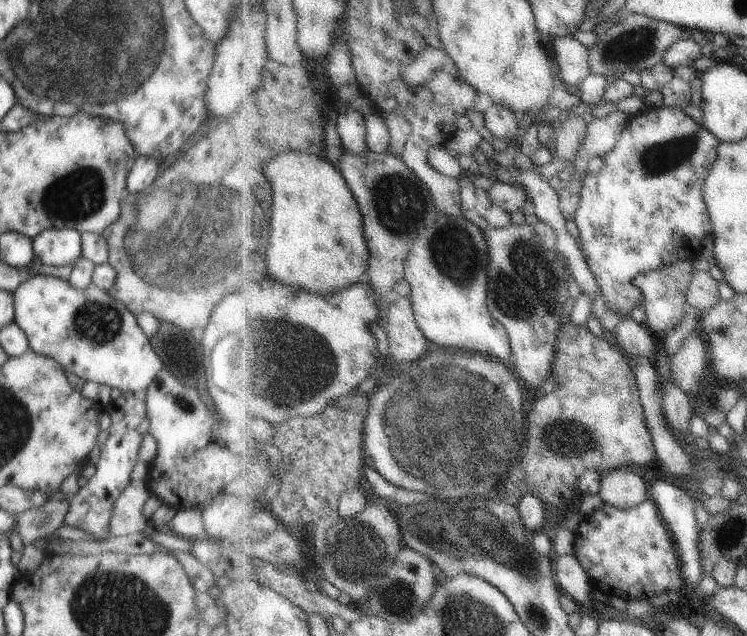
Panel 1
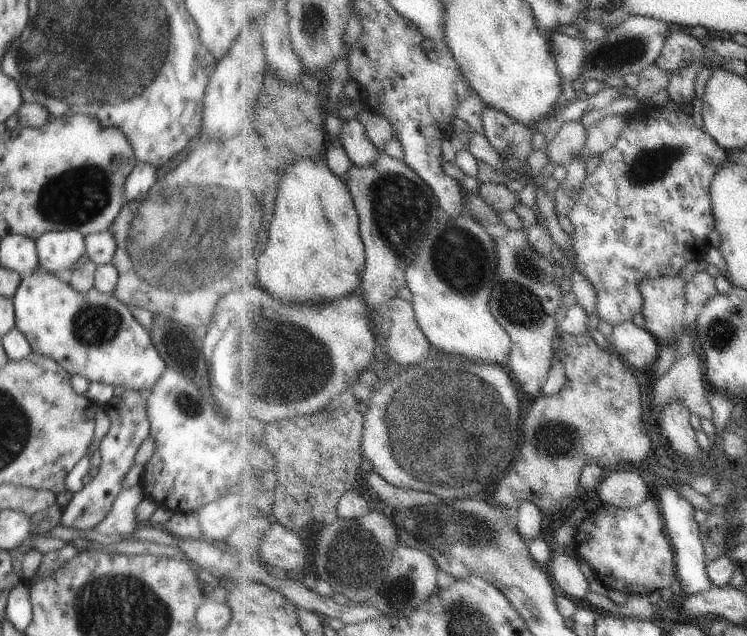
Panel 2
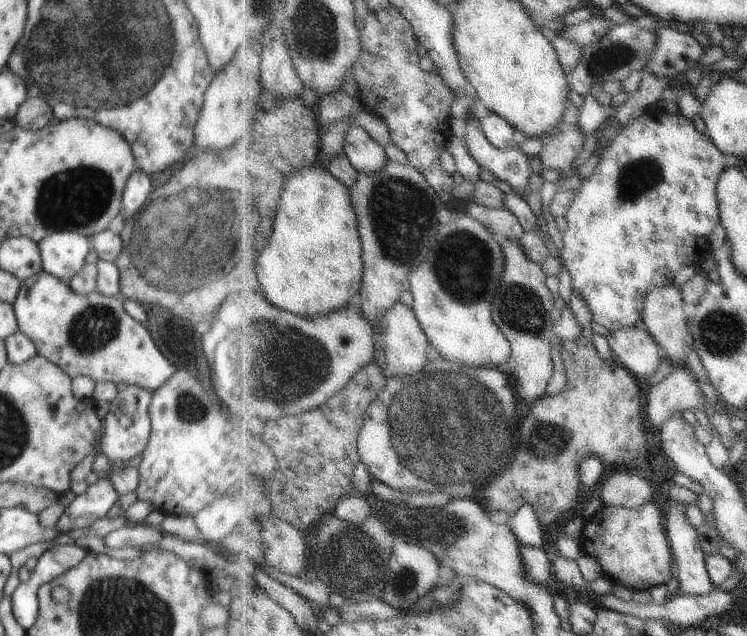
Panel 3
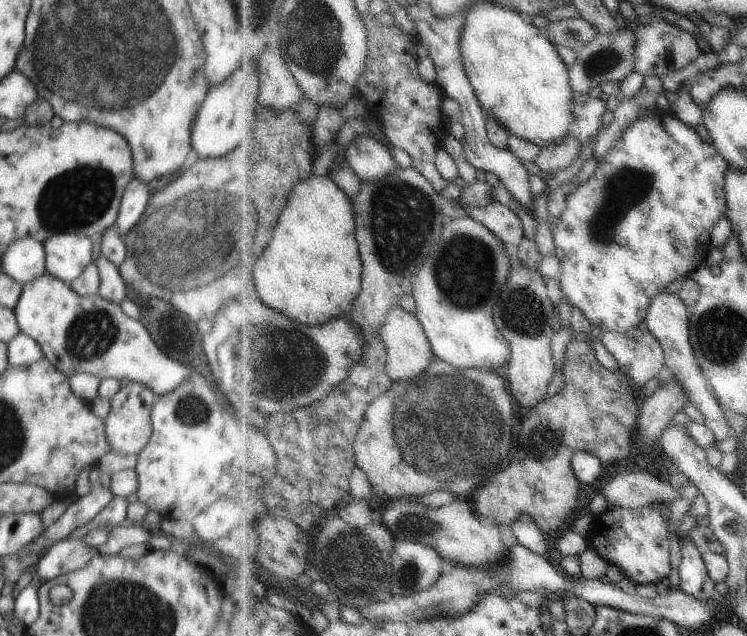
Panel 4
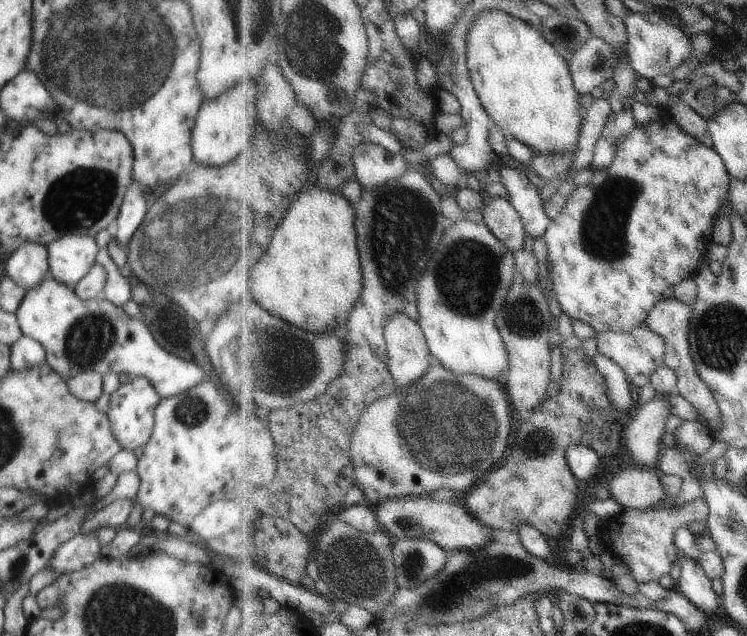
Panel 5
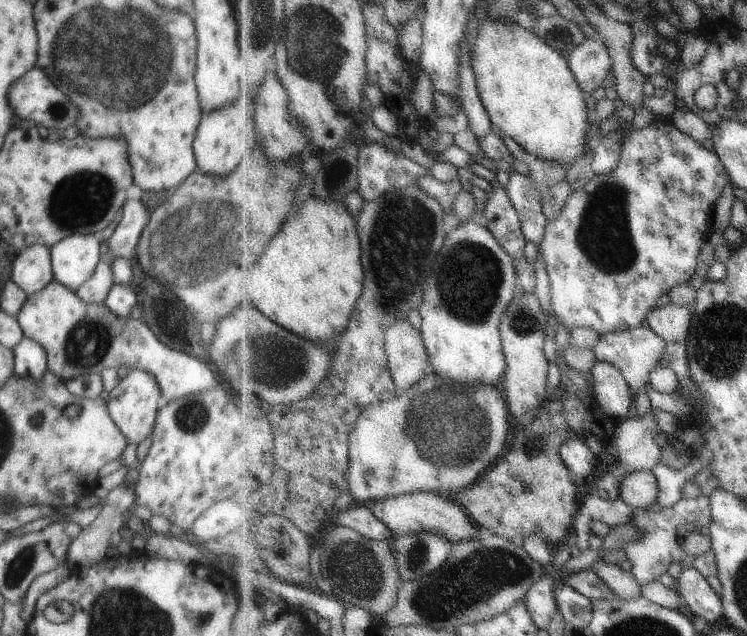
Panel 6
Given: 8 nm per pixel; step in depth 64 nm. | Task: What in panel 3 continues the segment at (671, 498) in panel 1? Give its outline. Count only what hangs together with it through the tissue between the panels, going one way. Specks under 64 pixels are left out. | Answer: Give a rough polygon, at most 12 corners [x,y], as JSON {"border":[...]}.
{"border":[[669,500],[669,536],[681,593],[708,595],[705,568],[686,505]]}

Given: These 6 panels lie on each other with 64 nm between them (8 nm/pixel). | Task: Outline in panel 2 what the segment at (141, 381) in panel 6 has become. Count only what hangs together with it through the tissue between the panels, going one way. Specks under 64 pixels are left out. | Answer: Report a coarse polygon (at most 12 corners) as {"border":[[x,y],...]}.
{"border":[[146,392],[105,406],[100,472],[74,493],[59,524],[93,530],[111,512],[149,437]]}

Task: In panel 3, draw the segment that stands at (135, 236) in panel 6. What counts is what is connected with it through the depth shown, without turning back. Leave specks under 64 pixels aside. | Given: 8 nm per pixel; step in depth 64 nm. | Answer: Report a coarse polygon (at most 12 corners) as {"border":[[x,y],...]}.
{"border":[[136,168],[128,176],[119,212],[132,218],[153,197],[151,178]]}

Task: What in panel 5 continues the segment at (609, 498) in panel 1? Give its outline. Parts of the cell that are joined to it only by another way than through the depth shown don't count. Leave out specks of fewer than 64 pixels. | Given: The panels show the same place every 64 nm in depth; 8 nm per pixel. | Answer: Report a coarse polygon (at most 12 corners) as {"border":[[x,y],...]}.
{"border":[[634,466],[608,486],[627,509],[648,509],[668,492],[660,472]]}

